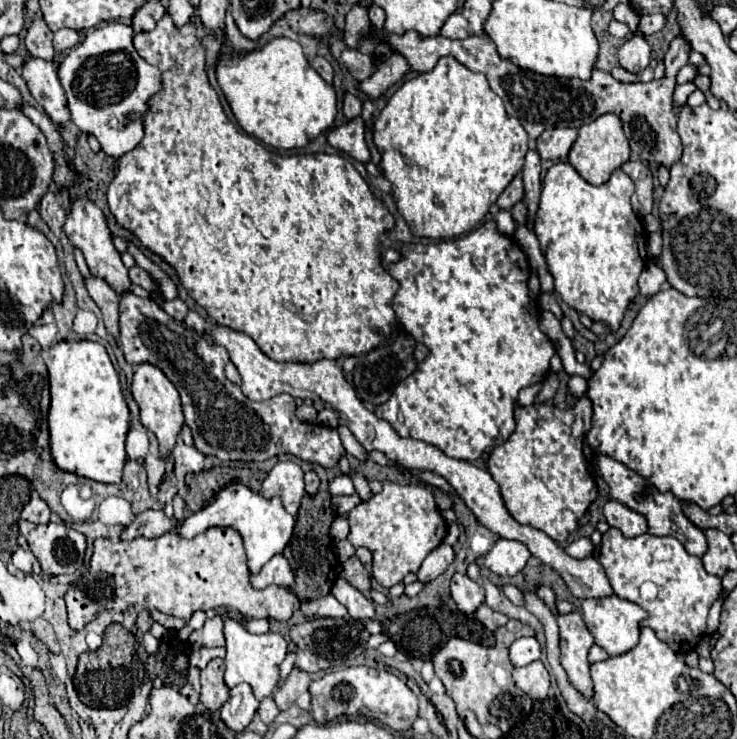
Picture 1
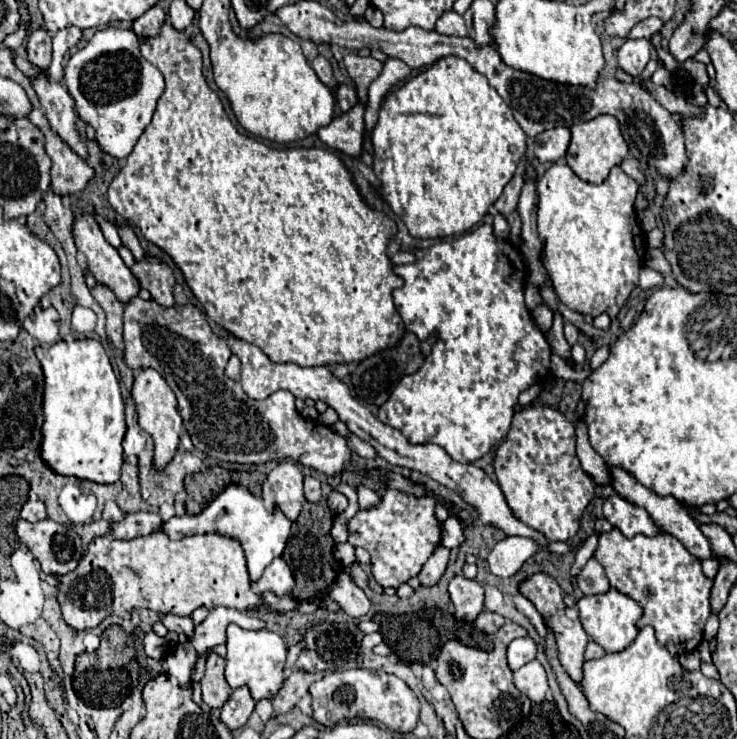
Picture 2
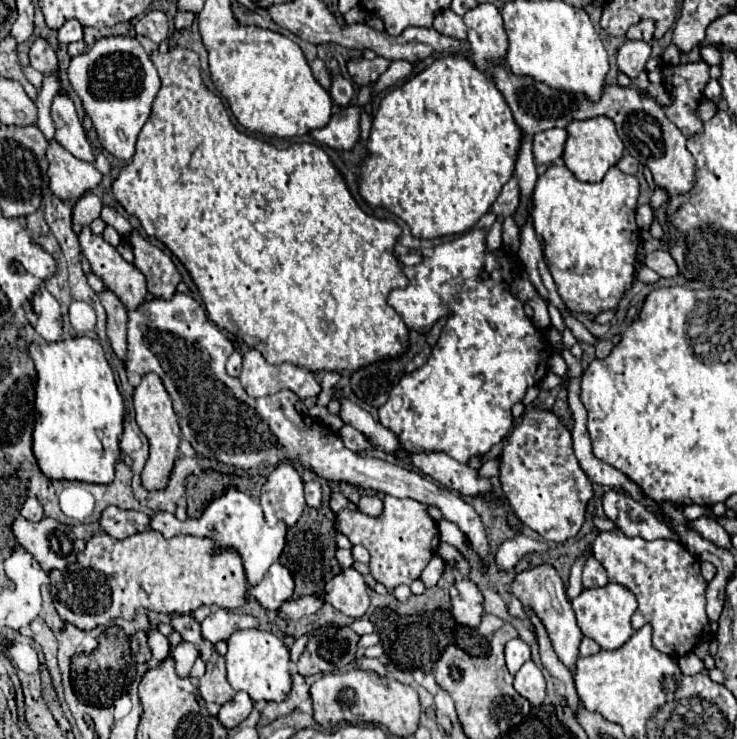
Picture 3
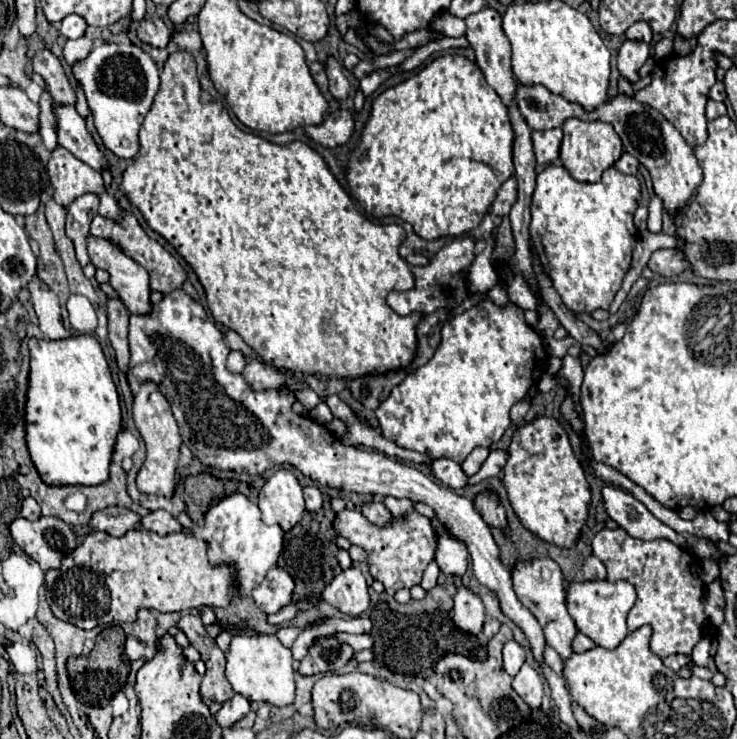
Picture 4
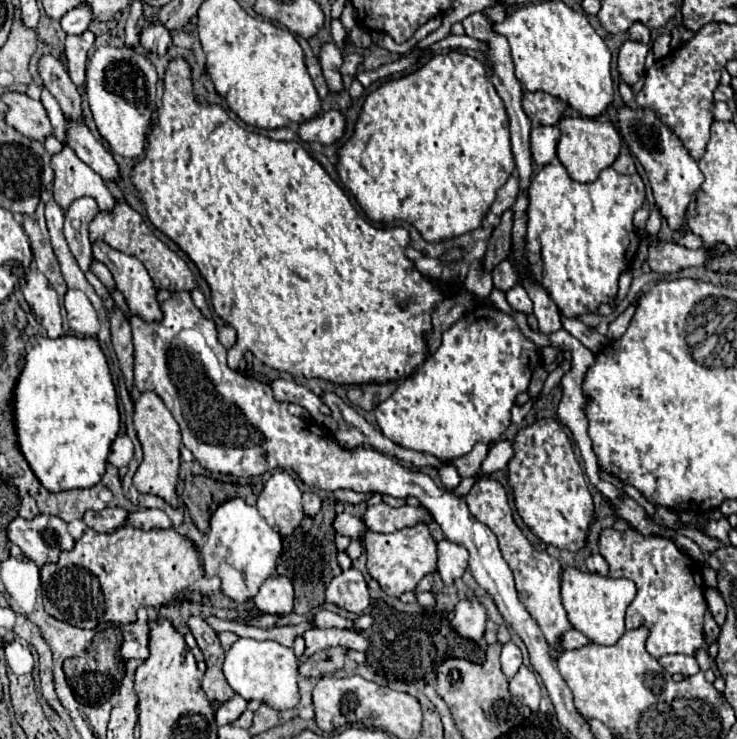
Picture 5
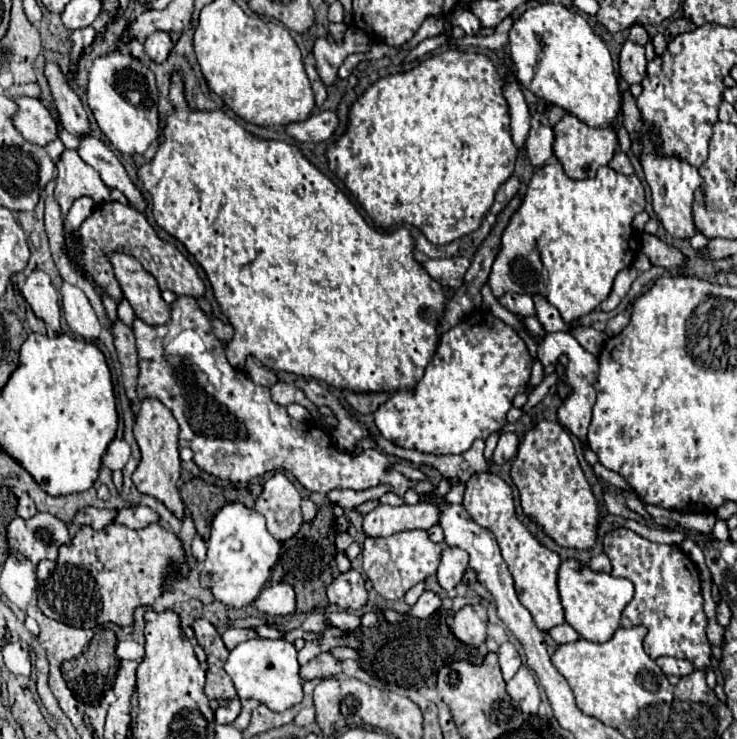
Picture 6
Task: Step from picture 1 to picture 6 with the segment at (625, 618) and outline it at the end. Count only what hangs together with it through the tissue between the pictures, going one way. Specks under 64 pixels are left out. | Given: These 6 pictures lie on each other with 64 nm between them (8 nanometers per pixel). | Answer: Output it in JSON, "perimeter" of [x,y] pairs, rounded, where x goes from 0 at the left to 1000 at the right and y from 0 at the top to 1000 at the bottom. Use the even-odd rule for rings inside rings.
{"perimeter":[[[771,755],[757,769],[757,804],[765,823],[765,839],[801,869],[820,869],[830,863],[830,855],[841,847],[841,828],[847,817],[858,812],[858,788],[833,782],[820,774],[806,774],[782,755]]]}

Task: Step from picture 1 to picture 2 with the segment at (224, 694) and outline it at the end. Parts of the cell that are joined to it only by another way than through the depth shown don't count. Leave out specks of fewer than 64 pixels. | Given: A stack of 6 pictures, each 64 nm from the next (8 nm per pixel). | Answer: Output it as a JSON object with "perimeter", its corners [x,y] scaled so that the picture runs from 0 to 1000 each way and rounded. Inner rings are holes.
{"perimeter":[[[282,880],[280,912],[271,920],[271,926],[274,926],[274,947],[285,958],[301,958],[304,950],[315,939],[315,931],[309,928],[309,923],[304,917],[304,901],[307,901],[307,893],[301,888],[296,888],[290,880]]]}

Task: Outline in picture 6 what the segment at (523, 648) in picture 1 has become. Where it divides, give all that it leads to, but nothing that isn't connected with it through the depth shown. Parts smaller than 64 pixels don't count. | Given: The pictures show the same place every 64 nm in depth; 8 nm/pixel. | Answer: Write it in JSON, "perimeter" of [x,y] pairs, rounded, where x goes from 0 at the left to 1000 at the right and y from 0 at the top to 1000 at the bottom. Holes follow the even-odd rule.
{"perimeter":[[[687,869],[687,871],[678,874],[678,880],[676,880],[676,893],[678,893],[681,915],[684,915],[687,923],[700,912],[700,907],[703,907],[706,899],[708,899],[703,880],[700,880],[692,869]]]}

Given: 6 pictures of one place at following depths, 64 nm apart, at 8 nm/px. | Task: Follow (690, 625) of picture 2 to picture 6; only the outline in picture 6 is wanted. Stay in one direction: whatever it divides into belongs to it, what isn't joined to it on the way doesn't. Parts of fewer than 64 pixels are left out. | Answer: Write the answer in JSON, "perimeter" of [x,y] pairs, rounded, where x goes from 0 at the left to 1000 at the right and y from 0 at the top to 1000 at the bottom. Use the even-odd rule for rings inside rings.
{"perimeter":[[[836,714],[830,720],[825,720],[820,725],[820,747],[828,755],[833,771],[830,779],[833,782],[852,782],[863,801],[860,809],[849,817],[849,823],[844,825],[843,846],[855,850],[858,847],[877,847],[879,858],[874,863],[874,880],[877,885],[890,893],[893,888],[915,888],[915,890],[928,890],[936,893],[942,907],[963,907],[963,890],[966,890],[966,874],[958,863],[958,847],[961,847],[961,836],[955,831],[955,809],[953,809],[953,798],[950,798],[950,782],[947,782],[947,769],[944,763],[917,739],[906,739],[906,736],[887,736],[871,725],[866,725],[863,720],[852,717],[852,714]]]}

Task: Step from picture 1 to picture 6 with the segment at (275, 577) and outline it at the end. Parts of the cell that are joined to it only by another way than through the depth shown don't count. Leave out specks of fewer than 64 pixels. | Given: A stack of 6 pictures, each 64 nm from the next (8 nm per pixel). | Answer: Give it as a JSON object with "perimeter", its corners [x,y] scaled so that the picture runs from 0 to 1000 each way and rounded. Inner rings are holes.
{"perimeter":[[[385,788],[366,790],[353,801],[345,820],[350,823],[350,828],[364,834],[391,834],[402,825],[399,798],[393,790],[385,790]]]}

